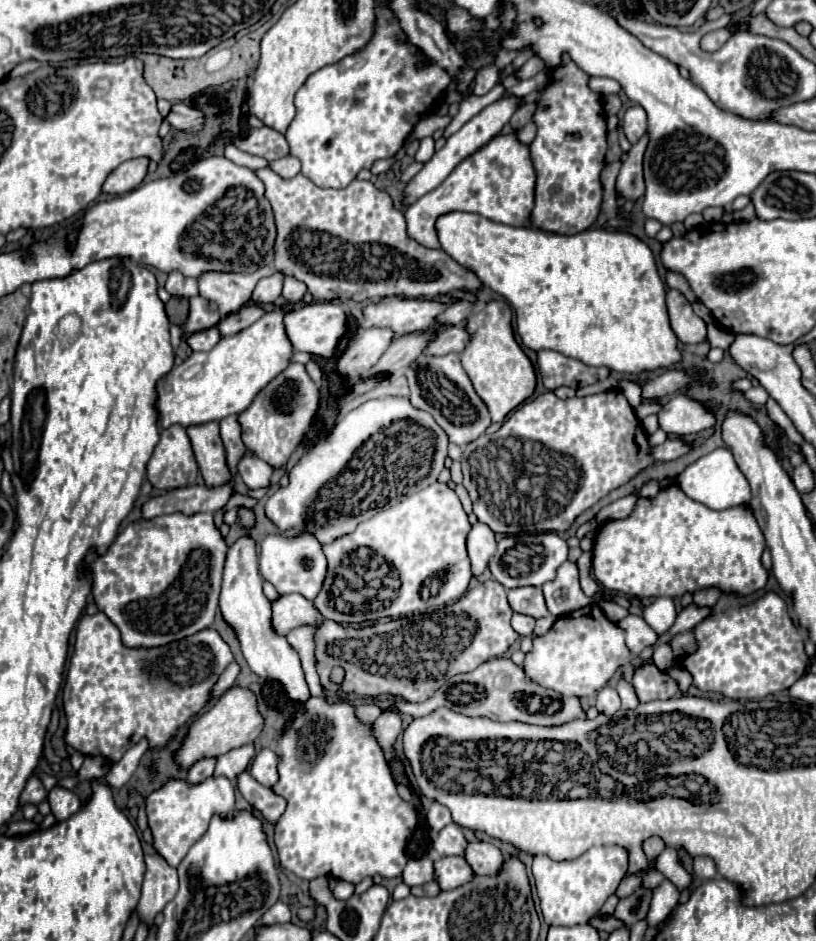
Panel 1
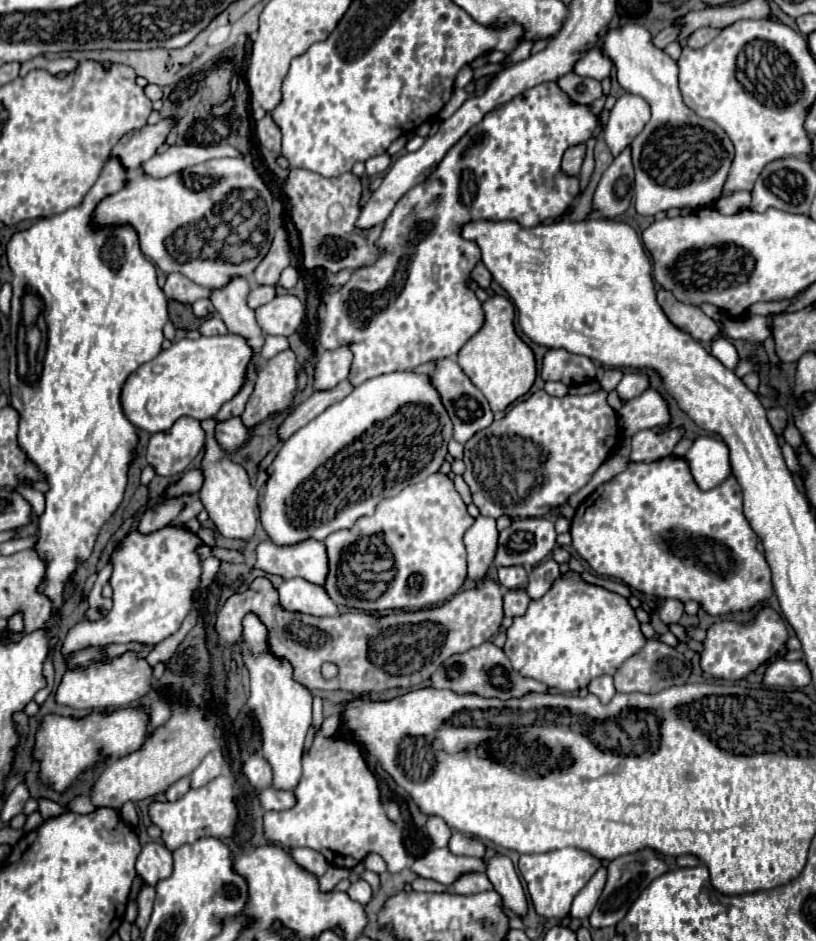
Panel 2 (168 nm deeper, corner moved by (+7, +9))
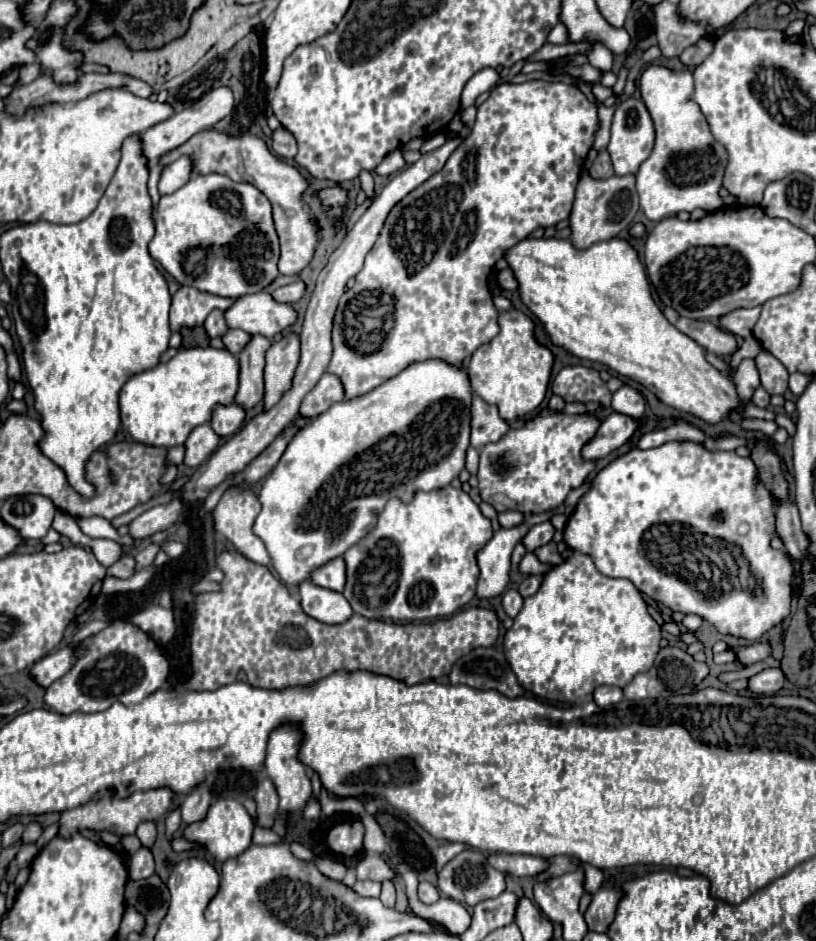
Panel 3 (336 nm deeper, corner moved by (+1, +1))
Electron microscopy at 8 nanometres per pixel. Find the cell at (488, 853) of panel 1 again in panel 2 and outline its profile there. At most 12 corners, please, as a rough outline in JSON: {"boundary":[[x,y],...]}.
{"boundary":[[484,858],[504,906],[524,916],[526,898],[512,860]]}

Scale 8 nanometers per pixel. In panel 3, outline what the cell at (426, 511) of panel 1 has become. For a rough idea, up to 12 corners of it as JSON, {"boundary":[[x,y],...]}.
{"boundary":[[464,490],[390,500],[344,554],[354,612],[452,616],[494,530]]}

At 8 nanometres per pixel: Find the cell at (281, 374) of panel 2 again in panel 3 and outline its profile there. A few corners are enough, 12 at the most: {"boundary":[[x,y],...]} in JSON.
{"boundary":[[296,332],[272,342],[264,368],[264,408],[290,388],[300,360]]}

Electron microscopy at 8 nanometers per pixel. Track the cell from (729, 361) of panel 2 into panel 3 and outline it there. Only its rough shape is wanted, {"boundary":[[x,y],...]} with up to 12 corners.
{"boundary":[[742,360],[734,384],[754,388],[760,384],[754,360]]}

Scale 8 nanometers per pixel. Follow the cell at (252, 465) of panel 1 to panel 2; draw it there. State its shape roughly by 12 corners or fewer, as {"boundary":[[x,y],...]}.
{"boundary":[[240,418],[216,424],[224,452],[236,454],[248,438]]}

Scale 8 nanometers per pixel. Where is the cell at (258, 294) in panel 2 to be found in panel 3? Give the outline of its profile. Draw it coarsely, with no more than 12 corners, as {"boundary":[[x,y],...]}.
{"boundary":[[294,282],[272,292],[278,302],[298,302],[306,292],[306,284]]}

